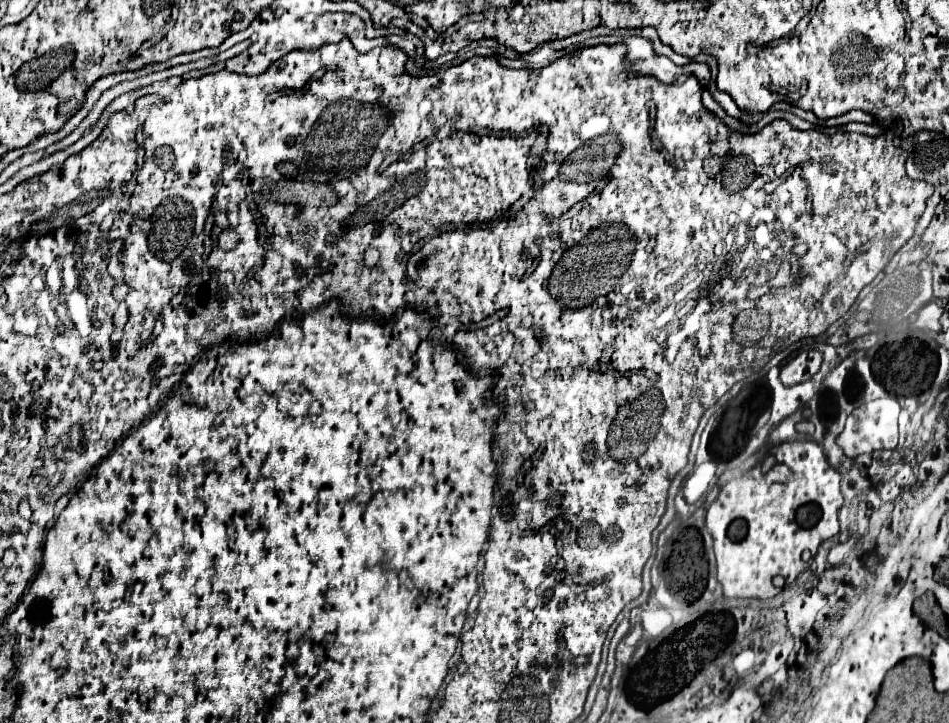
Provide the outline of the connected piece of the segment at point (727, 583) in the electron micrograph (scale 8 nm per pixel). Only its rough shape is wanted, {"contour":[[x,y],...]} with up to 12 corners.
{"contour":[[815,441],[771,449],[707,509],[725,597],[771,599],[839,533]]}

